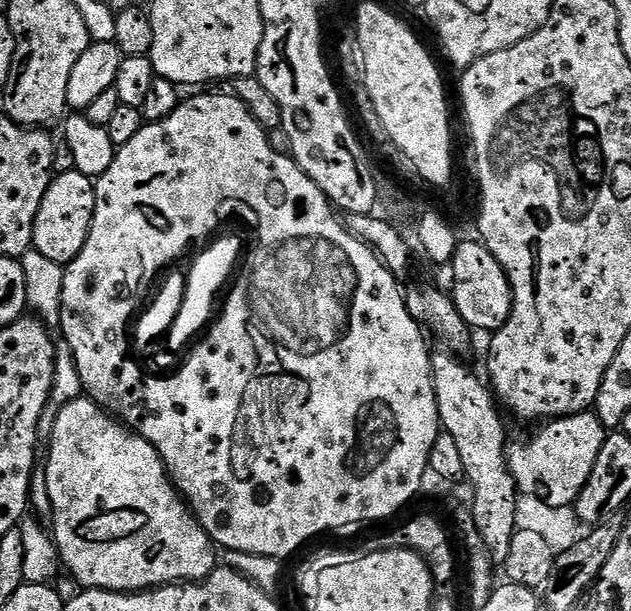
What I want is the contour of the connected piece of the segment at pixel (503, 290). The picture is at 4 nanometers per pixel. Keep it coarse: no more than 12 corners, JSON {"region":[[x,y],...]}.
{"region":[[479,240],[459,242],[450,294],[471,330],[495,333],[510,281]]}

